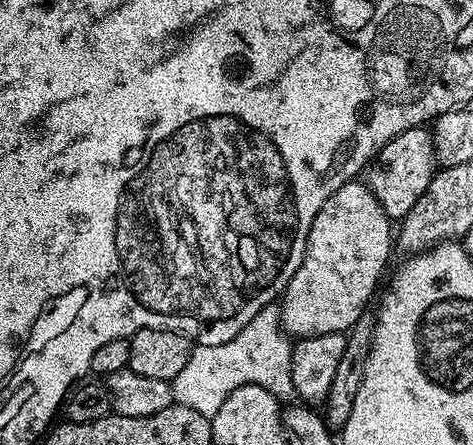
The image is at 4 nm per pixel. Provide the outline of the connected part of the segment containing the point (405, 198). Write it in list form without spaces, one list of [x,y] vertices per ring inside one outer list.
[[[417,126],[411,130],[400,132],[388,144],[384,144],[380,155],[380,163],[369,167],[368,185],[376,200],[384,208],[384,212],[391,220],[400,220],[424,196],[428,184],[436,173],[436,151],[433,133],[426,126]]]

